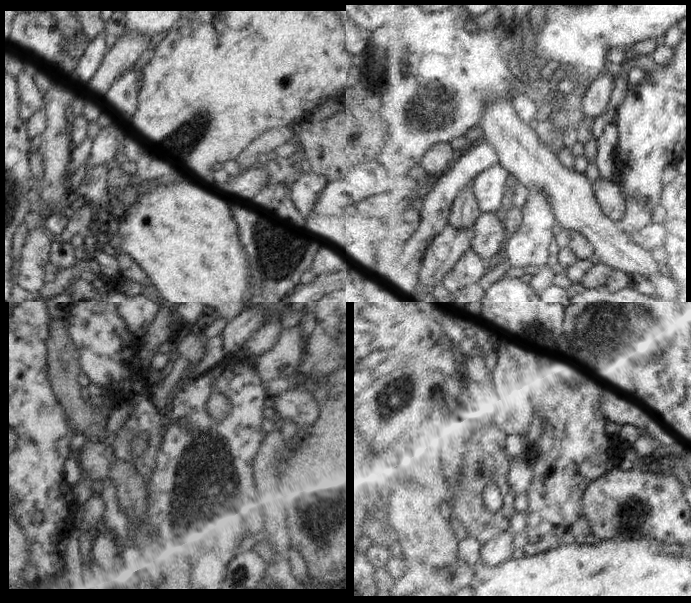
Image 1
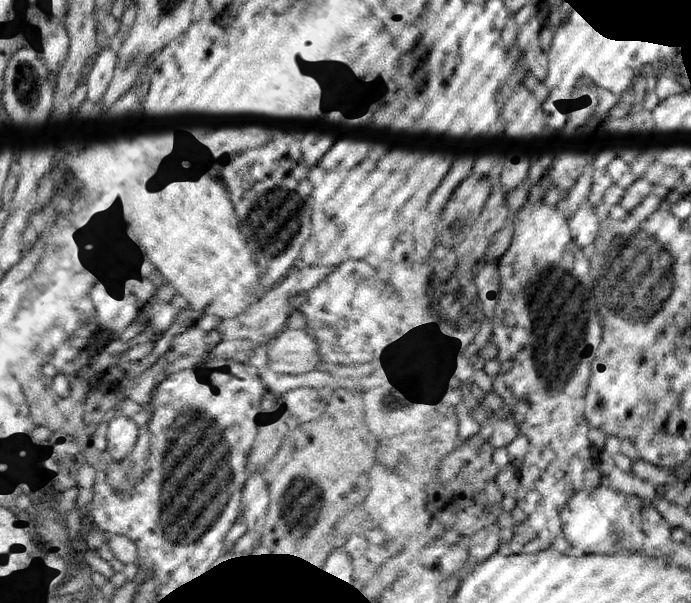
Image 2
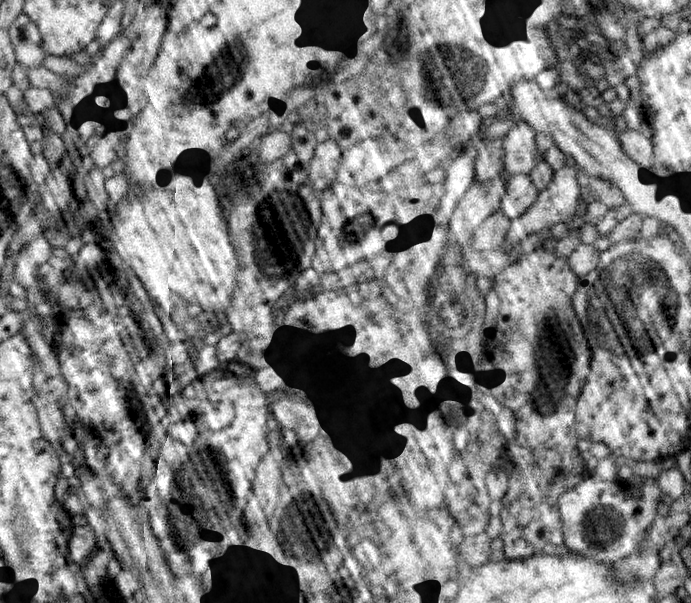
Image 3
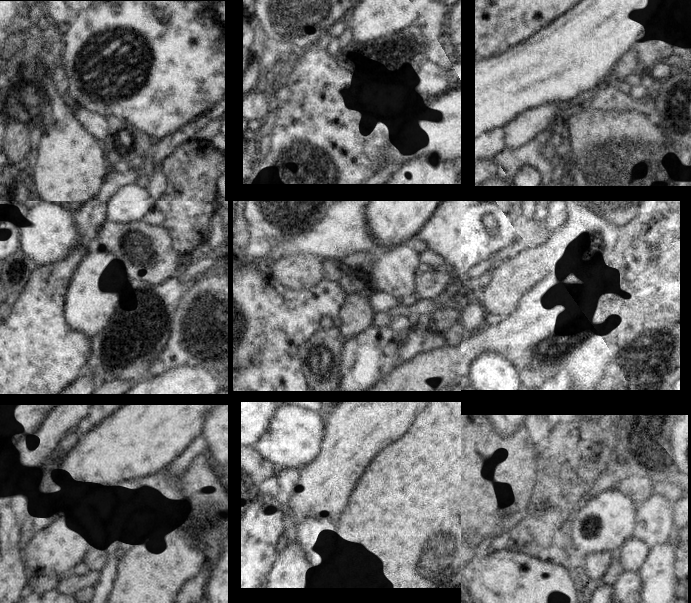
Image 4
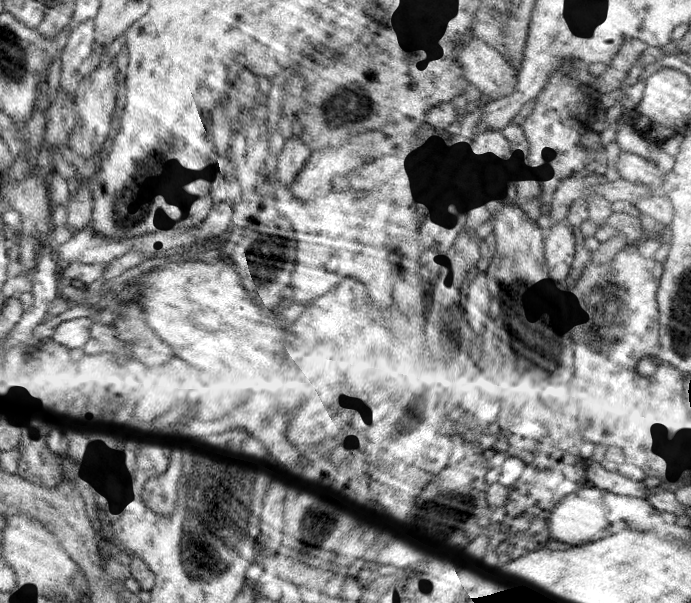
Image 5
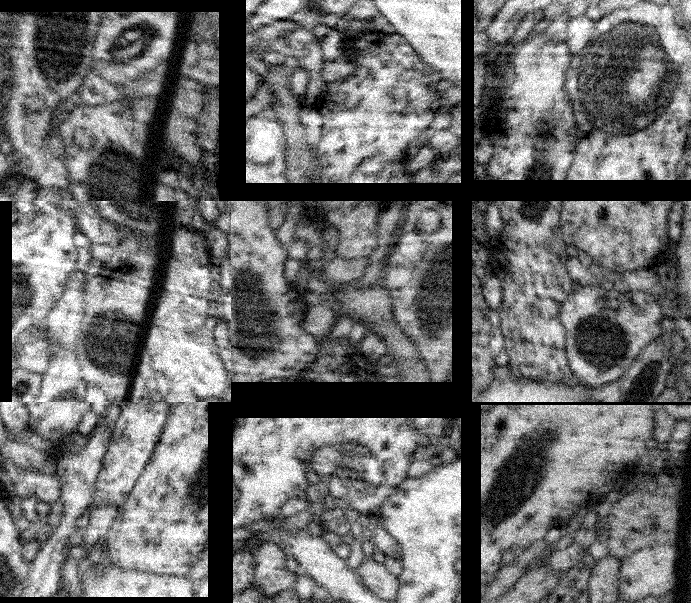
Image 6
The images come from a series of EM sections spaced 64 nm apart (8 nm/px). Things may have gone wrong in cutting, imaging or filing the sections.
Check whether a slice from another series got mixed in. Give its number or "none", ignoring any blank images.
4

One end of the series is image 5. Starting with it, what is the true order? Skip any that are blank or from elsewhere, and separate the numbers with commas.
5, 2, 1, 3, 6

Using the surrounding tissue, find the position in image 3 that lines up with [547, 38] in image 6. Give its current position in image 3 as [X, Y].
[552, 261]

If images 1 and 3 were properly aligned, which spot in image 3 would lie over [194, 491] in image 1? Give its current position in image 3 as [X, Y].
[188, 495]

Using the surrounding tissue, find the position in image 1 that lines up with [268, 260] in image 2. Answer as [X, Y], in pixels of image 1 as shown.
[271, 276]

